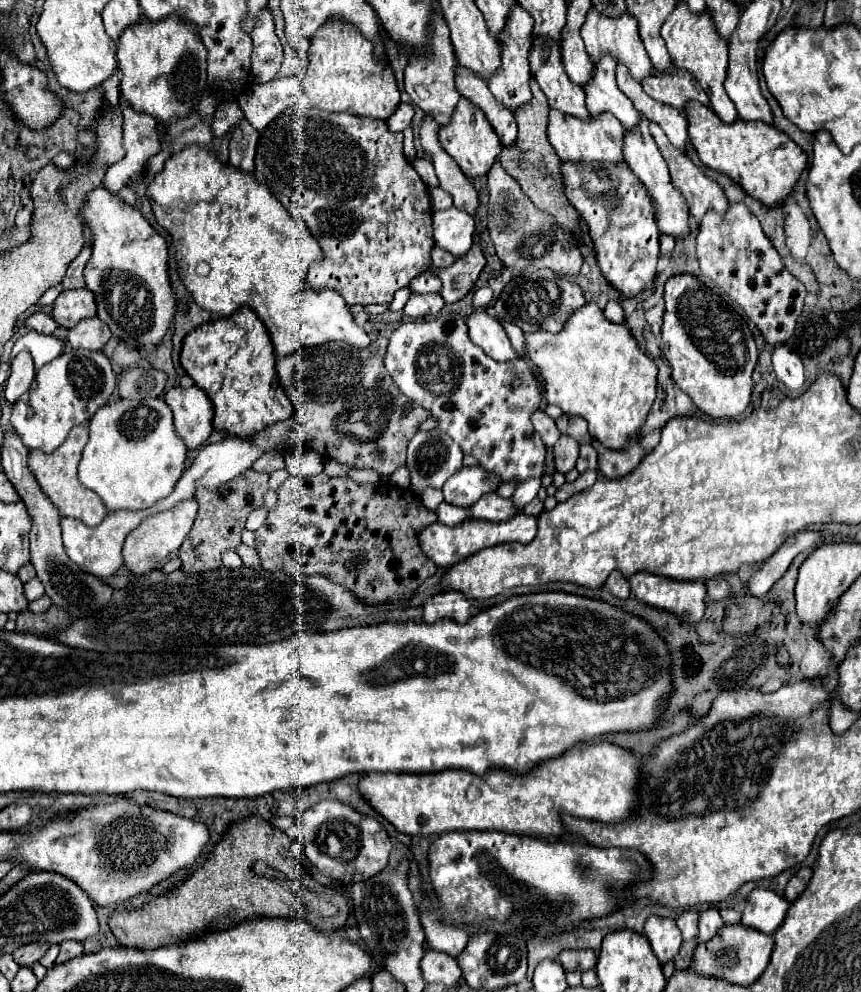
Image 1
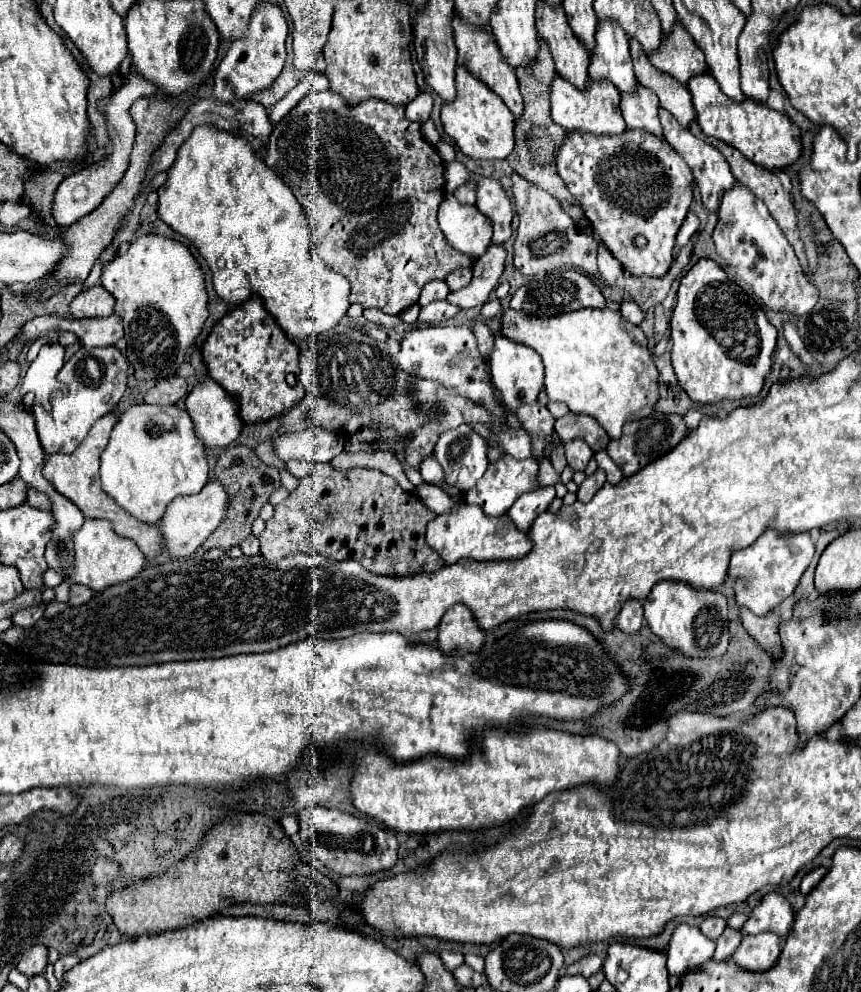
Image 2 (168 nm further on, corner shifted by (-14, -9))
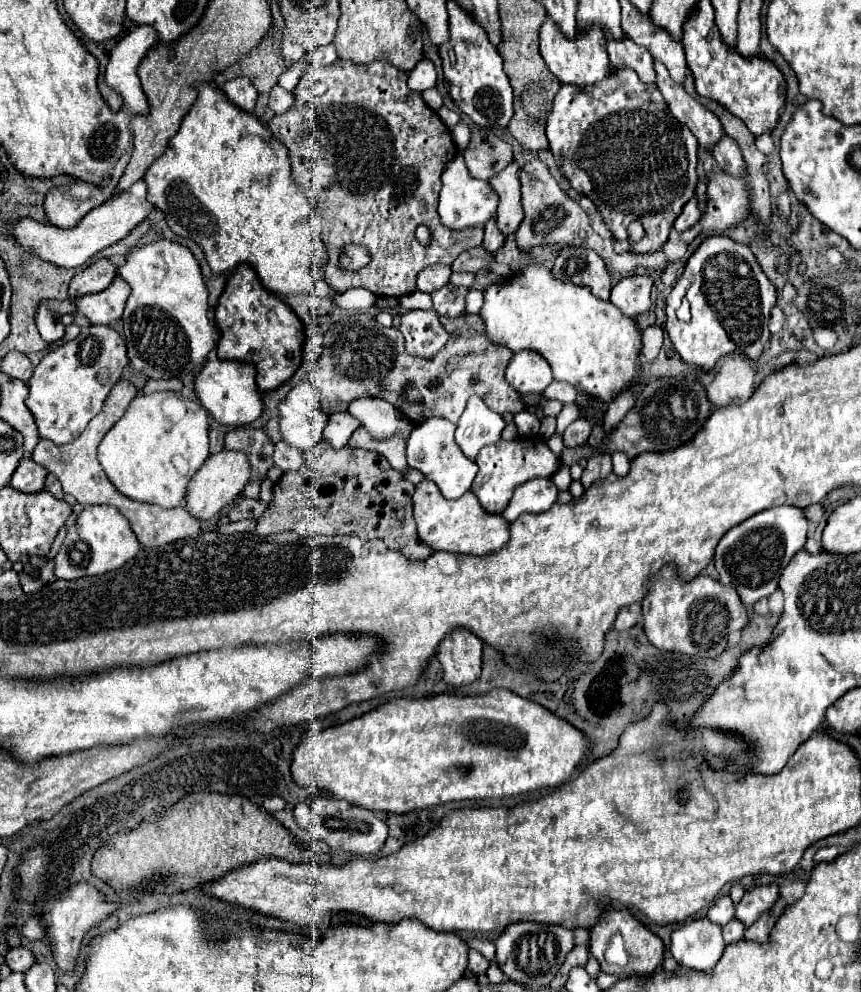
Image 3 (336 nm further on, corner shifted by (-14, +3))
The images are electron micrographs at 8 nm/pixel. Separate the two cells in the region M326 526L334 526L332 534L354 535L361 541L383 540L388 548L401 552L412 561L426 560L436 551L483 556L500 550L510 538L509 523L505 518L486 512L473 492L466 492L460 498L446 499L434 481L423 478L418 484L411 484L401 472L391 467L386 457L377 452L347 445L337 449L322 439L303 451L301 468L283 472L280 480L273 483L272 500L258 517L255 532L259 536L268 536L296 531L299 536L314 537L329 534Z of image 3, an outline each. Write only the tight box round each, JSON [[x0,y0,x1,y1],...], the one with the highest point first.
[[255,439,433,560],[411,478,509,556]]

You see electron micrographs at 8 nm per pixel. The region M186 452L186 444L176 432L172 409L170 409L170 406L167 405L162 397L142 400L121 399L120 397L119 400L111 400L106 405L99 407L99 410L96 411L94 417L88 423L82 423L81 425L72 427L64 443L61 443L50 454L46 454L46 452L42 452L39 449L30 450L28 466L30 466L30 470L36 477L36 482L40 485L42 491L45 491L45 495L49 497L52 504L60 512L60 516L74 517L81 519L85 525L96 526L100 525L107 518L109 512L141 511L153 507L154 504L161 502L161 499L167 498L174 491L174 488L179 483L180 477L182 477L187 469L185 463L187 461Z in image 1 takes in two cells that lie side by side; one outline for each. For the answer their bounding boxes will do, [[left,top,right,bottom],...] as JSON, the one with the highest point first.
[[78,397,187,511],[28,423,109,525]]

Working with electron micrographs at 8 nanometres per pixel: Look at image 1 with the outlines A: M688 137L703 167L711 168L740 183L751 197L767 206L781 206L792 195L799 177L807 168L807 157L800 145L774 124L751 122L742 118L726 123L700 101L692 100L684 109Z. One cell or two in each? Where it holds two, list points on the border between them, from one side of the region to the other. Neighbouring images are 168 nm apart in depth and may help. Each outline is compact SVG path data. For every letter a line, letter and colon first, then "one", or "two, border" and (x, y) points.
A: one

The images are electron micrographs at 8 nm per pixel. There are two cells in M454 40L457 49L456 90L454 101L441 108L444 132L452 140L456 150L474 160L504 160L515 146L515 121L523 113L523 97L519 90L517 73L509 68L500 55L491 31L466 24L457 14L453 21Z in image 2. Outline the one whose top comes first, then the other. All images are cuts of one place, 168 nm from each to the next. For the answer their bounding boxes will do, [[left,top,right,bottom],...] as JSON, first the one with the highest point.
[[453,14,523,121],[441,66,515,160]]

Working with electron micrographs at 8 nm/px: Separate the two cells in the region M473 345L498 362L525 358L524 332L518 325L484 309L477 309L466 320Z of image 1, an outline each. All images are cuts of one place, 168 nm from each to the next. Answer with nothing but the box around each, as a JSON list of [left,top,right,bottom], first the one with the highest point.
[[466,309,519,362],[497,317,525,358]]

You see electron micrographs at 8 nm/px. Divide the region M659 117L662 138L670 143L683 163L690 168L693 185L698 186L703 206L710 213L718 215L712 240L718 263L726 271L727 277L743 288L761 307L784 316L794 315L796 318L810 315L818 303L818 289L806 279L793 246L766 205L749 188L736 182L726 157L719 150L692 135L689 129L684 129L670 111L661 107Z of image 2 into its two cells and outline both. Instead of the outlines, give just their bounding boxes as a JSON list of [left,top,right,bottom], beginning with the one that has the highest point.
[[659,107,737,213],[712,183,818,318]]

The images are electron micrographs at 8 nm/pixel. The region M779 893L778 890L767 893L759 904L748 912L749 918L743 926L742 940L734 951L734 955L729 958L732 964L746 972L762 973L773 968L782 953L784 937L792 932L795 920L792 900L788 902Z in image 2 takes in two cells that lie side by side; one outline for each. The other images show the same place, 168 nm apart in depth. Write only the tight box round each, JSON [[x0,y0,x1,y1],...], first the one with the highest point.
[[742,891,795,937],[729,932,784,973]]

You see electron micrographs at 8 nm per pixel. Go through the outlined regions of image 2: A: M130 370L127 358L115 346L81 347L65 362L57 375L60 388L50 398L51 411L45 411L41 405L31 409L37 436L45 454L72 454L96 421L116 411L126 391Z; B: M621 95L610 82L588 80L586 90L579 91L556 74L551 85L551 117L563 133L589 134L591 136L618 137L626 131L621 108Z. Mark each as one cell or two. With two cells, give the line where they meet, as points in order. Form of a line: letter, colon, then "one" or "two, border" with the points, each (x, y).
A: one
B: one

